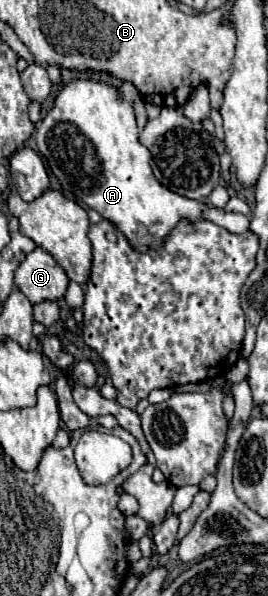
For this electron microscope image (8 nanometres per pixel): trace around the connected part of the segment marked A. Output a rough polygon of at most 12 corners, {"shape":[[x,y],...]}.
{"shape":[[65,84],[35,138],[63,190],[137,252],[183,218],[233,234],[247,216],[153,176],[133,108]]}

